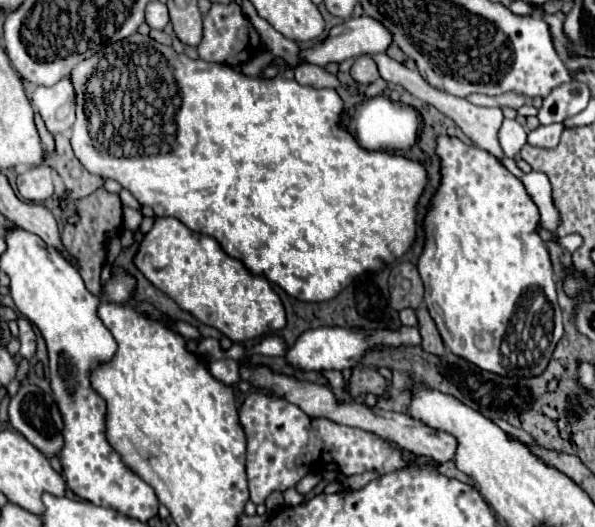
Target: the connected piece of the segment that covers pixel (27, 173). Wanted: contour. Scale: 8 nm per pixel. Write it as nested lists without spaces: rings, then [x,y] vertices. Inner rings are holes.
[[[27,168],[17,176],[17,188],[21,196],[29,202],[43,202],[53,194],[53,180],[51,180],[51,168]]]

